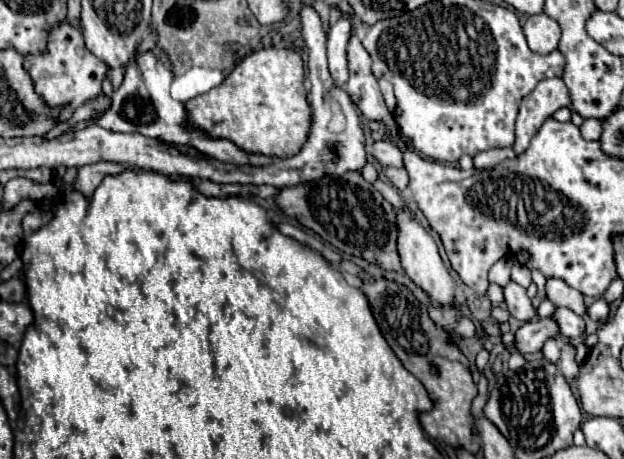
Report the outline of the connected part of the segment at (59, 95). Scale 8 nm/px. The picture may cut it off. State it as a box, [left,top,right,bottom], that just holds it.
[26,23,106,121]

